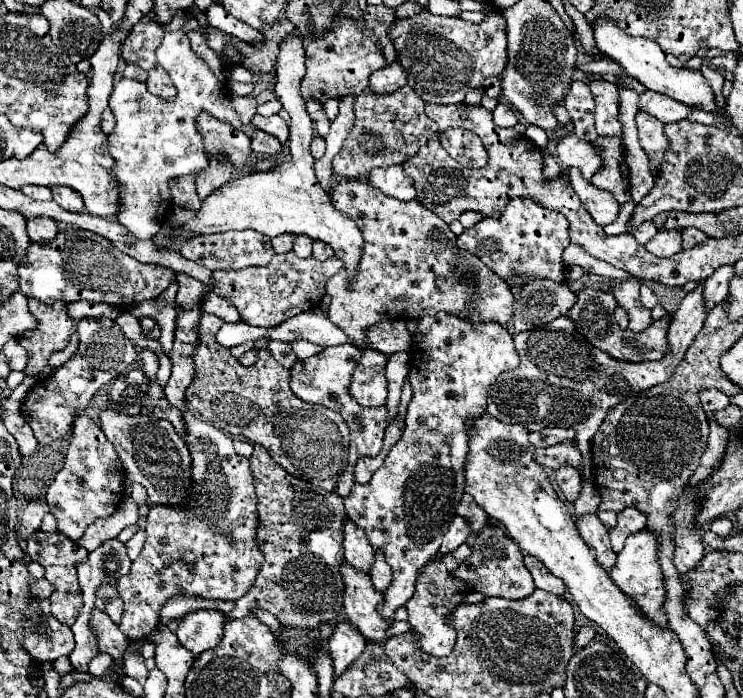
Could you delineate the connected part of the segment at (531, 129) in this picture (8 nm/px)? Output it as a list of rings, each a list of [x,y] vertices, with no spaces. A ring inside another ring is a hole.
[[[528,125],[528,129],[524,131],[524,135],[526,135],[526,139],[528,141],[532,141],[538,149],[544,149],[546,145],[548,145],[548,135],[540,129],[540,127],[536,127],[536,125]]]

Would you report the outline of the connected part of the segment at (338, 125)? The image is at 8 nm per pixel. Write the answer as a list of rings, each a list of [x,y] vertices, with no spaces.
[[[348,97],[348,99],[340,101],[340,113],[332,121],[330,133],[326,137],[326,153],[324,153],[324,157],[328,157],[328,161],[332,161],[334,155],[340,151],[348,131],[352,131],[352,123],[354,123],[354,97]]]

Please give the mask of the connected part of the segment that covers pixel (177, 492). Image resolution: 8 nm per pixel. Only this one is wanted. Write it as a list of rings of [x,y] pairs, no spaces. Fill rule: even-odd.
[[[112,401],[104,409],[100,409],[98,415],[100,427],[108,441],[116,447],[126,477],[134,483],[140,483],[148,491],[148,503],[168,503],[168,505],[180,505],[184,497],[188,497],[190,491],[190,453],[180,435],[176,435],[176,429],[166,419],[148,419],[146,415],[126,415],[122,411],[116,411]]]

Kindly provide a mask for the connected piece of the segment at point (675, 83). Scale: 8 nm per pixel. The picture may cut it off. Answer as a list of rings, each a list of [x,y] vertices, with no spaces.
[[[600,15],[600,19],[596,19],[592,23],[592,31],[594,31],[596,47],[604,55],[608,55],[616,63],[620,63],[626,69],[626,73],[632,75],[634,79],[638,79],[646,89],[652,89],[652,91],[658,91],[658,93],[666,93],[666,95],[674,97],[676,101],[682,101],[682,103],[692,105],[692,107],[700,107],[704,111],[716,111],[714,93],[712,93],[710,85],[706,83],[704,75],[700,71],[676,69],[676,67],[668,65],[666,63],[666,55],[658,47],[656,41],[626,35],[624,31],[620,31],[620,27],[616,27],[610,19],[606,19],[606,15]]]

